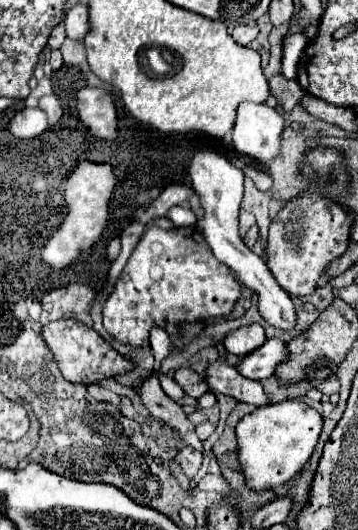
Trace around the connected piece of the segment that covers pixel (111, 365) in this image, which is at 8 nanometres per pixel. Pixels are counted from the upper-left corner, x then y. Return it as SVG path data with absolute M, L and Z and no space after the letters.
M74 319L52 321L42 327L42 335L50 351L54 353L62 375L72 383L92 383L92 381L100 381L104 377L112 377L116 373L124 373L132 369L132 363L128 363L122 355L118 355L94 329Z

